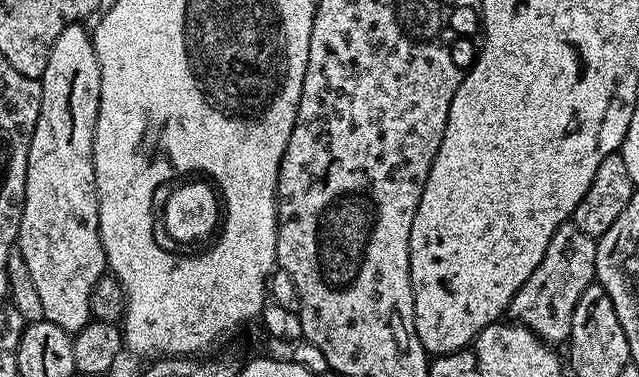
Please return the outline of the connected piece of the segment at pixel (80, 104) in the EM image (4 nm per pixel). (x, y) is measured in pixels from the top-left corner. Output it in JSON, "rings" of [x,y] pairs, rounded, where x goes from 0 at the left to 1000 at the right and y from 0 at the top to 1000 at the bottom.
{"rings":[[[113,61],[86,98],[74,183],[64,207],[64,286],[55,353],[42,406],[39,541],[33,557],[33,594],[27,610],[25,653],[33,655],[58,804],[64,812],[69,854],[92,862],[92,873],[119,883],[142,851],[142,767],[149,745],[166,727],[164,663],[155,629],[155,533],[146,435],[146,366],[152,340],[152,292],[158,265],[155,162],[146,127],[141,74]]]}

